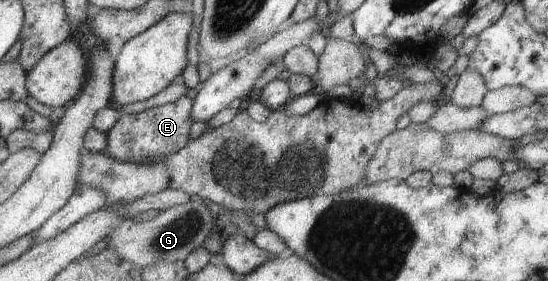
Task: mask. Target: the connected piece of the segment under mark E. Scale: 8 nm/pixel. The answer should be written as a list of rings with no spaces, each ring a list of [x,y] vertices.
[[[186,95],[175,102],[153,107],[141,113],[125,113],[117,123],[106,133],[107,148],[120,162],[133,160],[136,164],[147,162],[150,158],[160,160],[184,148],[190,140],[191,108],[193,100]]]

